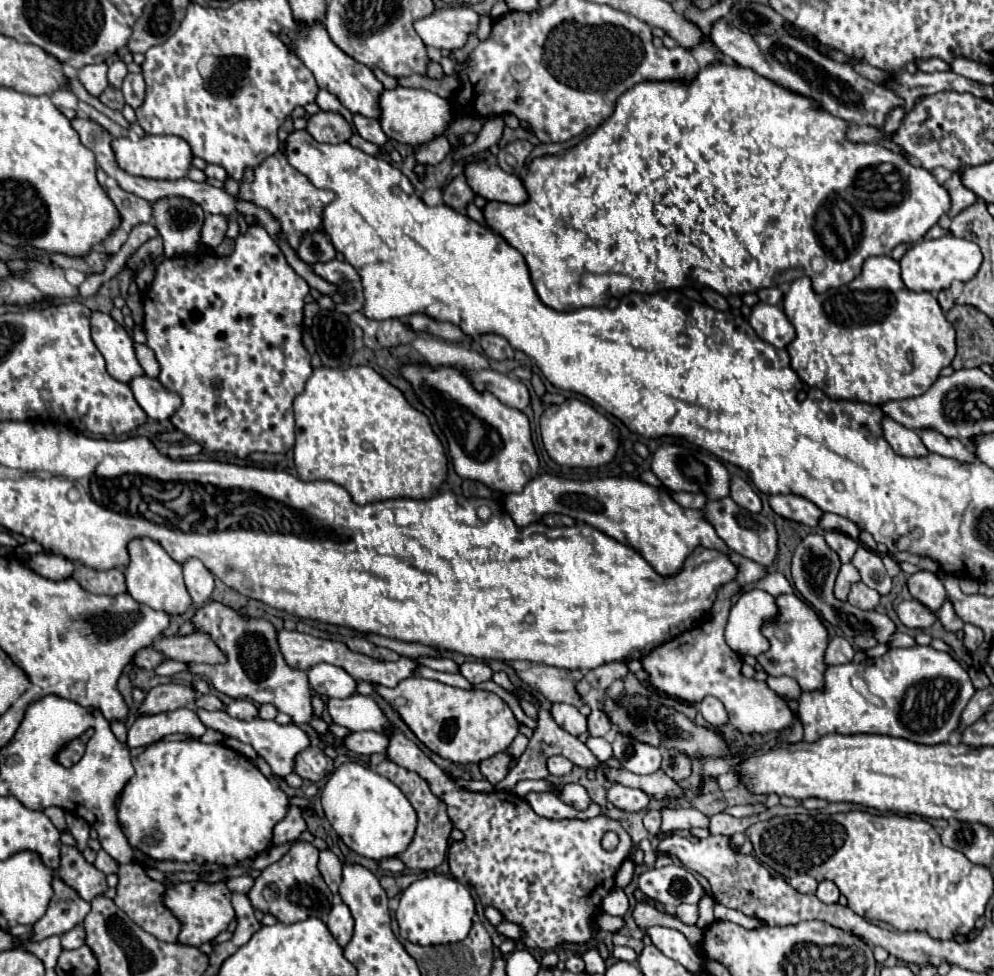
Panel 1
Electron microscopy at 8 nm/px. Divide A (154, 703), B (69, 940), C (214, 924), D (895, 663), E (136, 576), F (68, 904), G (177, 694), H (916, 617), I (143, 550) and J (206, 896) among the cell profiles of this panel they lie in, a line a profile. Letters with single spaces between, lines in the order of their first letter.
A G
B
C J
D
E I
F
H

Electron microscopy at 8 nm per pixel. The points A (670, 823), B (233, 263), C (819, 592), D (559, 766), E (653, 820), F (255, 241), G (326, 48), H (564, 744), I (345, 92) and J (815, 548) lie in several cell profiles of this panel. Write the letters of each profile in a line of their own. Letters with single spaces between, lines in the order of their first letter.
A
B F
C J
D
E
G I
H

